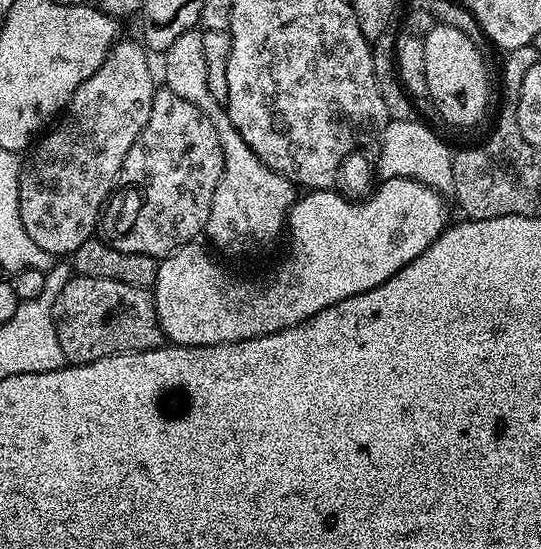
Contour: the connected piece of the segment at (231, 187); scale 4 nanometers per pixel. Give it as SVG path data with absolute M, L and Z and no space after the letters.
M194 29L180 34L163 52L163 59L164 86L178 97L194 103L209 118L211 125L215 125L223 153L223 174L219 177L219 185L215 185L215 197L205 222L204 238L209 238L222 251L222 256L241 255L244 251L253 251L256 247L275 242L280 235L282 238L289 211L299 198L298 188L287 177L275 173L275 169L268 167L253 152L251 145L239 137L235 125L231 125L231 117L223 104L211 97L211 89L207 89L207 60L203 54L201 31Z

